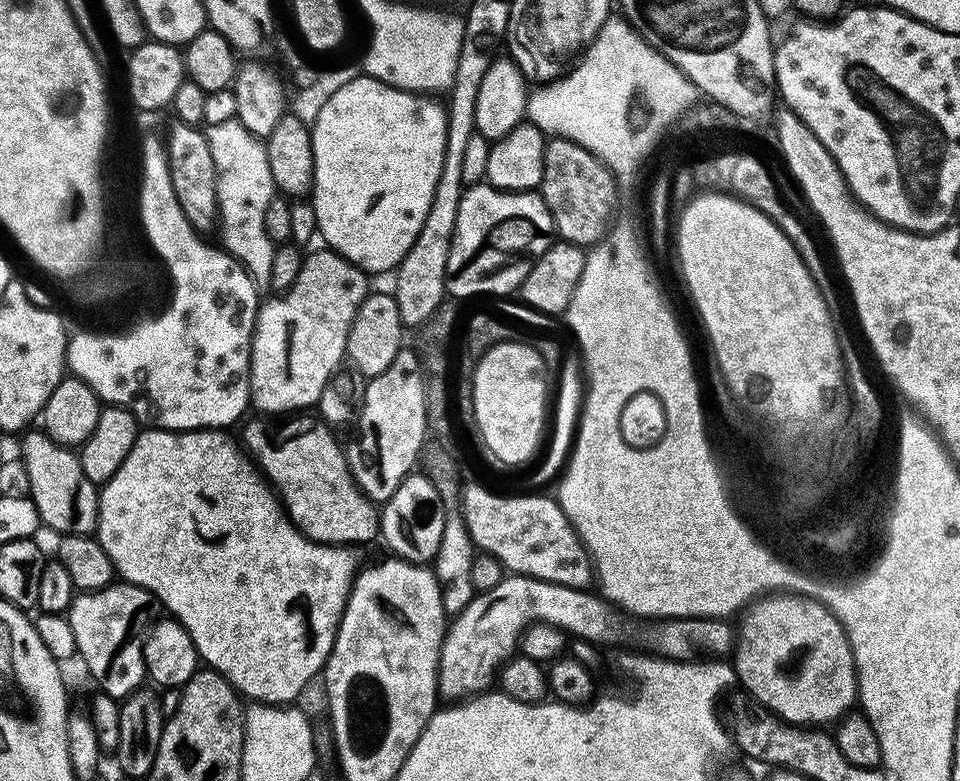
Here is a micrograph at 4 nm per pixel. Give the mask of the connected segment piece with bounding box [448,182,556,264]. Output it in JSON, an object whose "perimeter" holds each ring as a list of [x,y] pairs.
{"perimeter":[[[481,182],[477,188],[469,187],[462,198],[462,206],[458,210],[458,226],[452,239],[450,250],[450,262],[448,264],[468,264],[474,252],[484,242],[486,234],[502,220],[508,220],[512,216],[518,218],[530,218],[538,224],[538,228],[546,234],[556,234],[556,223],[546,206],[543,195],[535,192],[500,192],[487,182]]]}

